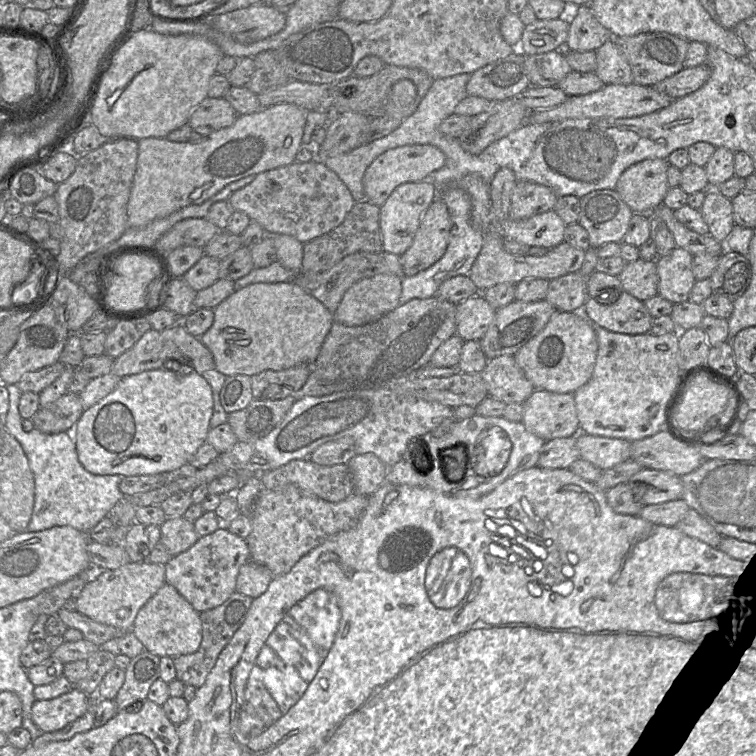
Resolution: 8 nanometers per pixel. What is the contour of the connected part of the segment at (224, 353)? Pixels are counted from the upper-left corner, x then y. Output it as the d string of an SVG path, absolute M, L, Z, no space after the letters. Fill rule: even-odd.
M293 282L250 284L235 290L213 311L213 324L200 341L212 353L215 369L227 377L252 377L265 370L281 371L301 364L312 366L334 322L333 313Z

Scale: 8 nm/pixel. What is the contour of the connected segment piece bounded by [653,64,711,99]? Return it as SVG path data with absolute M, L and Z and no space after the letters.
M701 64L692 68L683 68L676 74L656 83L653 87L660 93L677 99L699 89L710 75L709 66Z

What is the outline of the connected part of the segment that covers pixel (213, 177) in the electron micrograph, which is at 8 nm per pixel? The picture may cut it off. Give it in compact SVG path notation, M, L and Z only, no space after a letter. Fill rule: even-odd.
M279 103L269 106L267 108L261 108L251 114L238 115L238 117L231 126L214 131L207 136L203 136L201 137L200 141L196 141L194 143L173 142L166 138L155 137L148 137L138 140L138 157L136 163L136 171L134 174L130 197L127 204L128 228L142 228L154 220L164 218L184 207L203 203L204 201L218 193L226 185L235 182L241 178L244 178L249 175L257 175L264 171L272 170L293 163L295 161L296 154L302 145L302 136L305 123L306 111L294 104Z

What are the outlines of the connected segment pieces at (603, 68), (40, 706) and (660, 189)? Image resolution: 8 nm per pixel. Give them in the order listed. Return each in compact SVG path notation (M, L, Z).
M610 39L600 46L596 53L594 73L607 84L628 85L633 83L633 75L625 53L615 39Z
M76 687L53 699L36 700L32 721L42 733L63 729L89 710L91 697Z
M646 159L627 168L615 190L637 214L649 214L663 204L669 190L667 159Z

